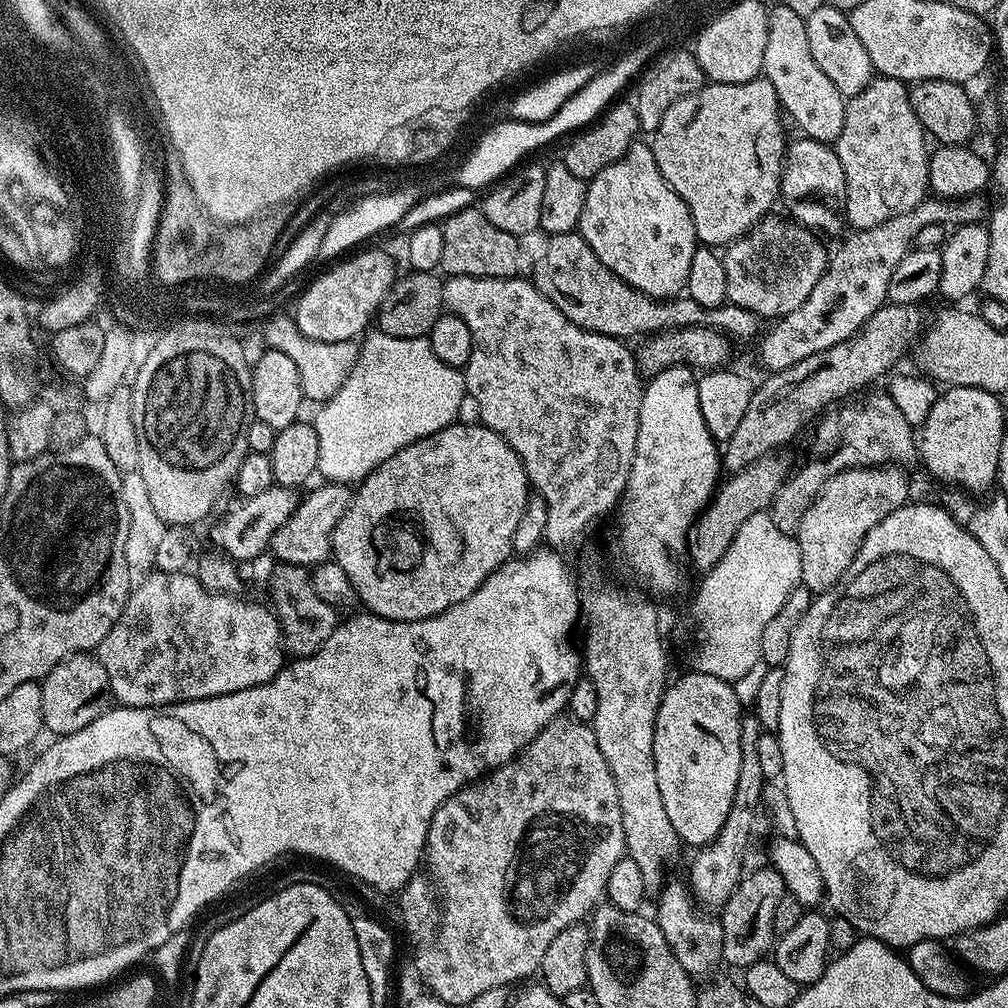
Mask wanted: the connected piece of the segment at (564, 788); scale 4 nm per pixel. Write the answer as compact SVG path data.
M575 718L564 719L550 721L510 762L506 762L501 768L495 768L487 776L480 777L475 784L467 784L459 792L455 792L445 804L438 806L430 822L426 868L428 864L432 871L431 883L438 889L440 929L436 932L436 941L426 945L417 954L416 968L428 987L425 989L439 1000L445 1000L449 1006L467 1006L474 1002L474 998L478 998L478 994L486 994L486 990L508 988L515 980L524 980L532 975L535 977L539 973L542 957L550 947L550 942L554 942L555 936L562 934L562 930L566 930L571 924L581 923L605 899L610 870L614 870L614 866L626 854L618 786L614 786L614 774L606 758L602 758L602 750L598 750L598 738L591 723Z

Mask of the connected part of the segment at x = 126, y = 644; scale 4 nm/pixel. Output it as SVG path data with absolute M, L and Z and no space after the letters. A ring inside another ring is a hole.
M155 570L147 573L144 580L135 585L128 594L128 601L110 634L102 638L100 645L95 648L95 655L106 668L106 678L108 679L107 691L112 694L117 705L125 708L165 708L168 704L185 704L191 700L201 700L202 698L214 698L215 696L225 696L234 694L238 690L250 690L250 686L262 686L270 682L284 667L286 663L286 649L280 631L280 624L276 620L276 614L271 607L260 604L247 604L236 594L227 592L210 592L201 586L200 581L196 579L191 571L182 572L157 572Z

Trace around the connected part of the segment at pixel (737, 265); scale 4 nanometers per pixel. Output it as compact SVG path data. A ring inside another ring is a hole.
M769 214L763 220L759 220L746 235L739 236L733 244L723 249L727 303L742 306L742 310L750 310L761 318L781 318L791 311L798 310L806 298L809 298L810 292L827 270L830 252L829 249L824 249L824 244L820 241L823 239L812 229L796 223L795 219L787 219L779 220L776 214Z

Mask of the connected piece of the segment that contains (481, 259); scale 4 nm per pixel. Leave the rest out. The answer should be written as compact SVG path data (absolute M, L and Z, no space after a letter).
M465 206L445 219L442 224L442 262L439 271L445 277L473 276L474 278L515 277L520 268L521 241L506 230L498 230L490 218L476 206Z

